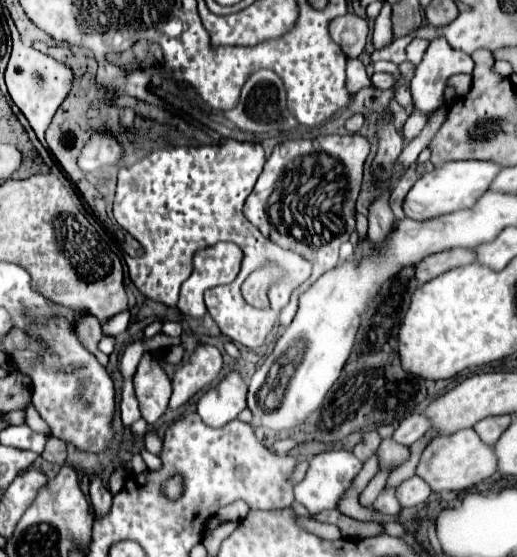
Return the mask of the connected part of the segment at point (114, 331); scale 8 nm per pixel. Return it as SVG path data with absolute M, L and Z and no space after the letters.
M121 311L121 313L113 315L113 317L109 317L107 321L103 321L103 323L101 323L103 335L105 335L105 337L115 337L115 335L123 333L123 331L127 329L127 325L129 325L129 317L131 317L129 311Z

